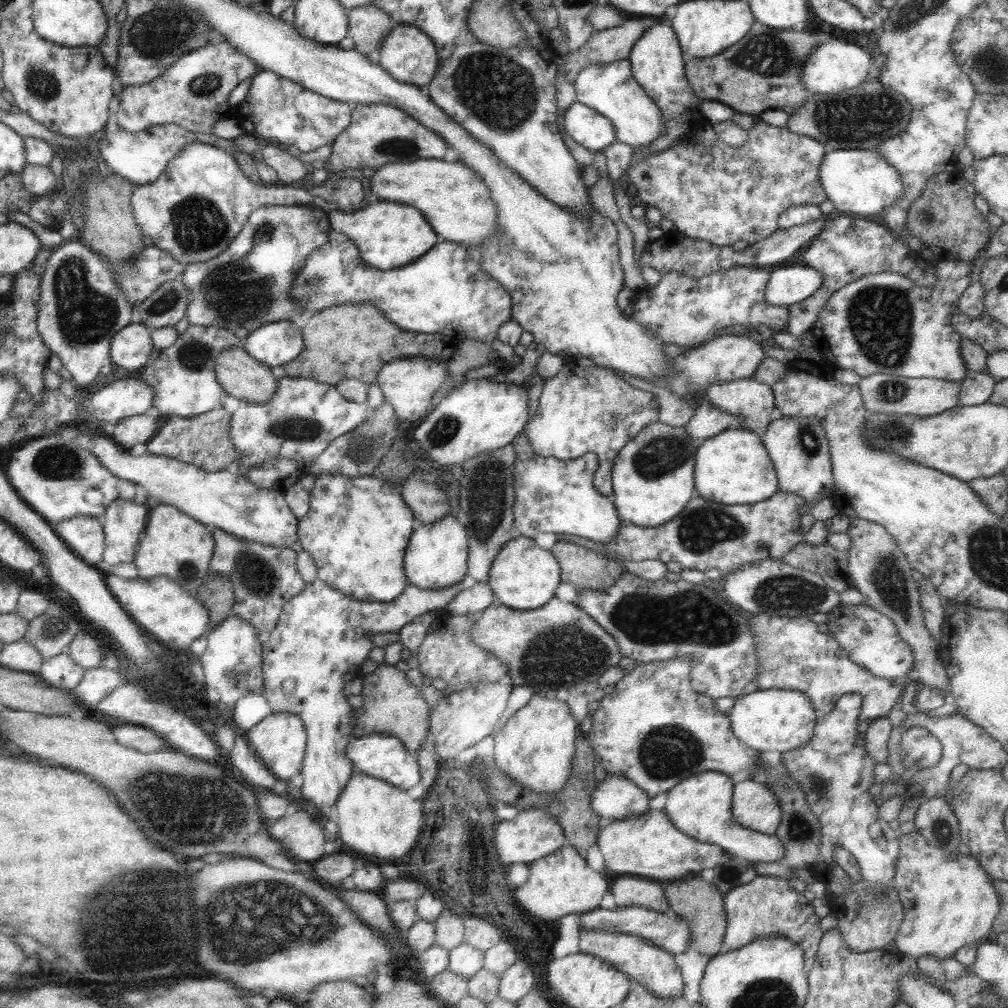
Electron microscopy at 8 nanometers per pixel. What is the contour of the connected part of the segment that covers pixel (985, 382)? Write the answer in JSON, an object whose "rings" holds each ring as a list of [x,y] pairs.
{"rings":[[[969,371],[965,379],[959,383],[958,405],[974,406],[986,403],[997,382],[998,380],[987,371]]]}

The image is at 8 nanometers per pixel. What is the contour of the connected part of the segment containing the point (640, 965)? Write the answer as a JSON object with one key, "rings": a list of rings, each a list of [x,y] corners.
{"rings":[[[580,930],[578,934],[580,935],[580,953],[589,954],[610,963],[614,969],[624,973],[632,982],[647,988],[656,998],[674,1000],[683,996],[683,978],[672,953],[654,946],[643,938],[629,934],[597,930]]]}

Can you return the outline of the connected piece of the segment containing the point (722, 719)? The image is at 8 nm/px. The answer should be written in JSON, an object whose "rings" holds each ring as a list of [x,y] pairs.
{"rings":[[[686,657],[638,663],[614,685],[612,694],[601,700],[600,707],[594,712],[591,729],[585,735],[606,774],[627,778],[649,797],[667,792],[682,779],[706,771],[726,772],[728,776],[738,772],[756,772],[758,752],[750,750],[734,736],[730,719],[716,709],[716,700],[692,689],[690,668],[691,660]]]}

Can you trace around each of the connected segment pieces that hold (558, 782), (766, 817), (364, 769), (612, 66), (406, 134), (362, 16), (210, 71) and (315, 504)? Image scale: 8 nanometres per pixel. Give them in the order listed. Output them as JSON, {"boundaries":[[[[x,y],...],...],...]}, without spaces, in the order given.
{"boundaries":[[[[534,695],[502,729],[494,732],[495,766],[516,784],[536,794],[561,792],[573,774],[576,728],[579,724],[569,712],[563,695],[555,699]]],[[[748,779],[733,784],[732,819],[742,828],[774,835],[782,819],[782,810],[766,784]]],[[[372,733],[363,738],[351,740],[345,753],[348,760],[356,766],[356,770],[366,776],[382,779],[406,791],[419,783],[421,774],[417,756],[410,754],[402,742],[394,738],[392,734]]],[[[628,59],[609,63],[590,63],[573,80],[577,101],[603,114],[614,125],[616,143],[646,147],[662,136],[664,118],[658,105],[636,82]]],[[[359,104],[351,110],[351,123],[331,144],[330,161],[324,173],[343,172],[343,169],[361,169],[365,166],[376,170],[388,163],[405,163],[416,159],[442,160],[447,144],[431,130],[422,126],[403,110],[388,104]]],[[[374,5],[350,9],[347,15],[347,36],[353,40],[353,49],[366,56],[379,50],[386,35],[394,28],[391,16]]],[[[226,41],[218,44],[206,45],[184,54],[175,60],[166,70],[162,71],[158,78],[140,86],[124,87],[119,94],[118,110],[116,110],[116,120],[118,126],[124,132],[136,134],[141,130],[146,130],[151,126],[178,125],[190,132],[202,132],[202,134],[212,134],[214,125],[222,118],[231,115],[228,103],[230,92],[246,78],[254,76],[258,72],[257,66],[247,56],[242,56],[233,46]]],[[[322,473],[314,476],[315,485],[309,493],[309,511],[299,519],[297,535],[302,548],[318,567],[318,578],[334,590],[359,601],[388,602],[400,596],[409,584],[404,574],[403,558],[418,522],[398,485],[378,475],[346,478]]]]}

